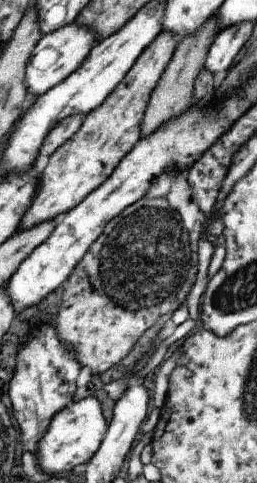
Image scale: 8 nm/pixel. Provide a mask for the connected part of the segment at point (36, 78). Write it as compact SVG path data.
M75 21L41 35L37 44L31 49L24 70L24 83L27 92L39 96L47 92L52 86L65 80L81 62L85 61L89 50L96 44L95 32L87 26L77 26Z

